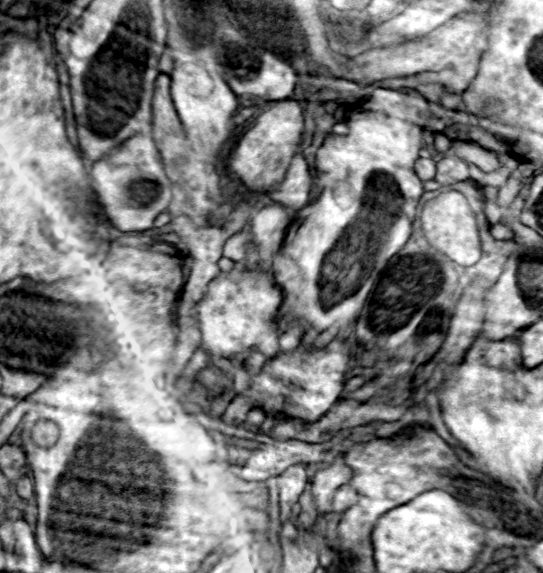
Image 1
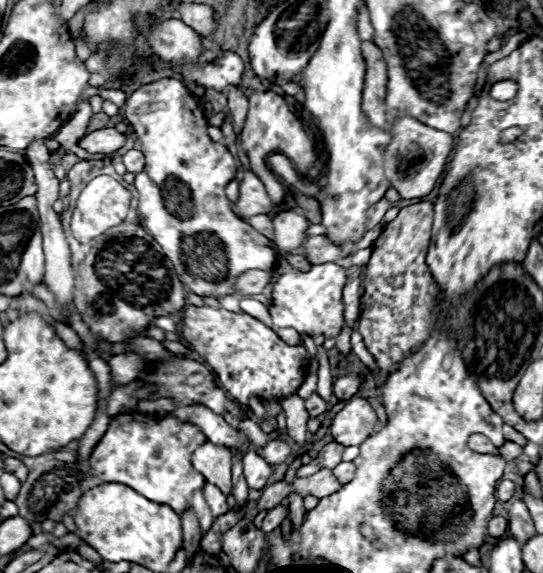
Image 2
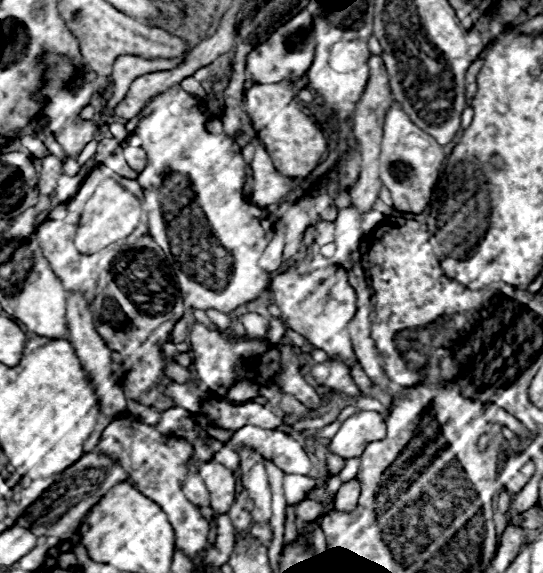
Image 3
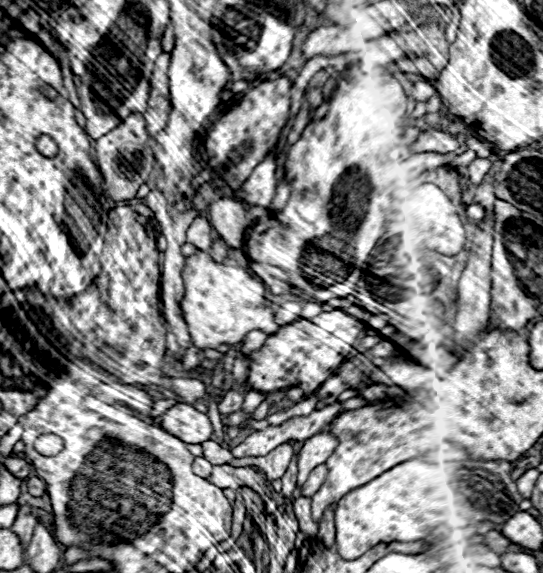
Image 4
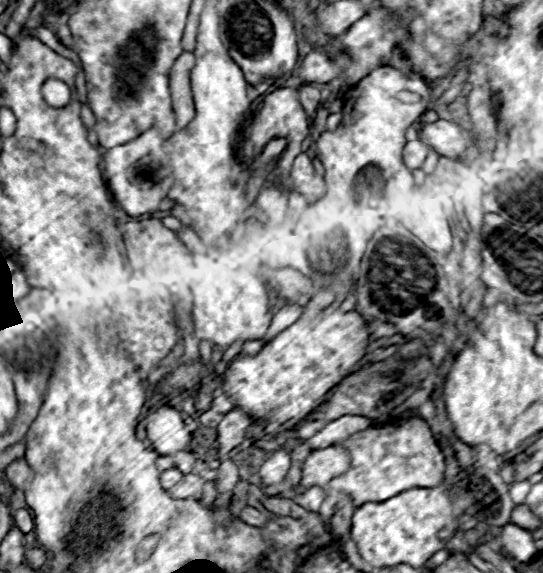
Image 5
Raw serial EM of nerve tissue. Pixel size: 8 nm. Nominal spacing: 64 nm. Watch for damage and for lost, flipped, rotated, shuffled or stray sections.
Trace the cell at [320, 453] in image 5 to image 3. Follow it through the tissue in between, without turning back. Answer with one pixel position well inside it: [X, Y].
[221, 483]

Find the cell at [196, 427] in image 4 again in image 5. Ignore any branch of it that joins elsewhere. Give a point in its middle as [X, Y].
[164, 427]

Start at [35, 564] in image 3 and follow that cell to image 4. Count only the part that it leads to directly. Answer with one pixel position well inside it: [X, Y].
[495, 544]

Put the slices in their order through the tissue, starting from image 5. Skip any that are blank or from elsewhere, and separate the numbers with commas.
5, 2, 4, 1, 3

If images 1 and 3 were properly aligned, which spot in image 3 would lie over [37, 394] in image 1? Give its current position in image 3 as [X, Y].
[491, 406]

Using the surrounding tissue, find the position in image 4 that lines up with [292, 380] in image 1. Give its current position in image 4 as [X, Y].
[295, 352]

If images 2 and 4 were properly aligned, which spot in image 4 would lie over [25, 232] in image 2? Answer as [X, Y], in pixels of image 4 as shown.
[510, 239]

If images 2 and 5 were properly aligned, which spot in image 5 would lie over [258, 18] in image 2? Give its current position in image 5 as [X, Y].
[288, 20]

